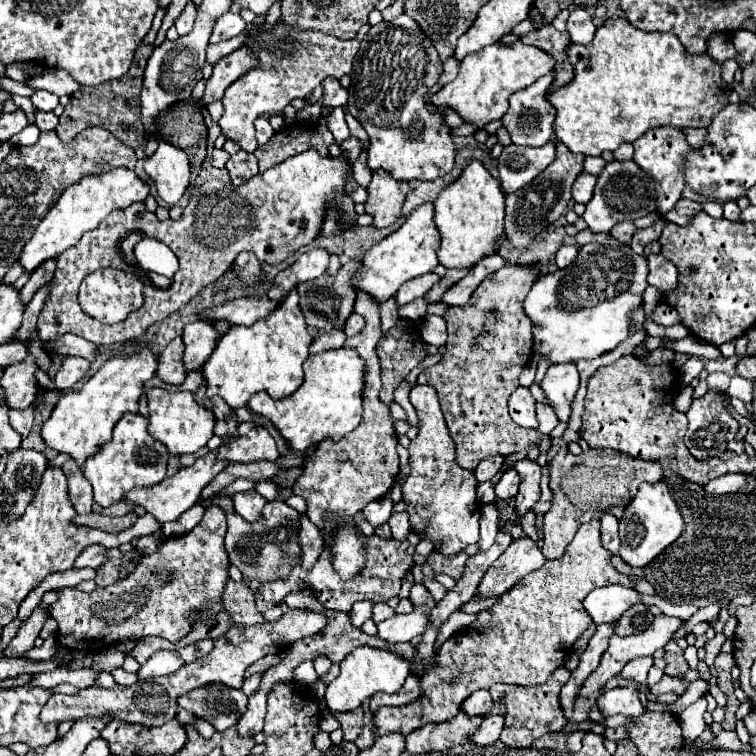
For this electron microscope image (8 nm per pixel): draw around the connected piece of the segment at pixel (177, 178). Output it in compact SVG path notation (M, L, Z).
M162 141L158 151L144 161L144 171L168 205L176 205L182 199L190 179L190 163L182 149Z

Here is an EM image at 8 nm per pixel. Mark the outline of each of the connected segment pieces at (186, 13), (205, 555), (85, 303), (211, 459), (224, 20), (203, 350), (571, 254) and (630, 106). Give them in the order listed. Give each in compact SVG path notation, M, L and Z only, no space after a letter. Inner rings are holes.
M192 1L184 7L184 11L180 13L180 17L176 19L176 29L178 29L178 35L188 35L192 31L192 25L194 25L194 5Z
M210 507L210 509L206 509L204 519L202 519L190 533L180 535L180 537L170 537L170 539L166 539L166 541L158 547L158 551L154 551L154 553L142 557L142 561L140 561L140 565L136 567L136 571L134 571L132 575L128 575L126 579L120 579L120 581L116 581L114 585L104 587L104 589L94 589L94 591L90 591L90 593L82 593L82 591L78 591L78 589L70 589L70 587L60 589L60 591L58 591L58 601L48 607L50 617L58 621L58 641L60 641L60 645L66 647L66 649L72 649L72 651L88 651L88 649L94 649L94 647L108 647L108 645L114 645L114 641L118 641L118 639L122 639L122 637L136 637L136 639L142 639L142 637L150 637L150 635L168 639L168 641L172 641L172 643L178 643L182 637L186 637L186 635L192 631L192 625L194 625L194 623L188 621L188 611L190 611L192 607L198 607L198 605L202 605L202 603L208 603L208 605L210 605L210 613L204 615L202 619L214 617L218 611L222 611L222 589L224 589L224 583L226 583L226 577L228 577L228 555L226 555L226 549L224 549L224 533L226 533L226 515L224 515L224 511L222 511L220 507Z
M98 269L82 281L78 303L86 315L98 319L100 323L114 325L124 321L132 311L138 309L138 305L144 303L142 287L144 287L142 281L134 273L120 271L120 269Z
M210 451L208 455L196 459L196 463L192 467L182 467L174 477L166 477L164 481L160 481L158 485L150 487L150 489L134 489L134 491L130 491L126 495L126 501L144 507L146 513L150 513L160 525L164 525L168 521L176 521L180 517L180 513L190 509L200 499L200 491L204 489L204 485L208 485L224 467L226 467L226 463L218 461L216 453Z
M224 13L214 23L210 43L220 43L220 41L224 41L228 37L236 37L236 35L240 35L244 31L244 27L246 27L246 23L240 17L240 13Z
M188 323L184 327L184 369L198 371L216 347L216 333L212 323Z
M562 245L562 247L558 249L558 253L556 253L556 265L558 265L558 269L568 267L568 265L574 261L576 253L578 253L578 247L572 247L572 245Z
M612 17L596 29L594 41L588 45L570 43L566 47L568 59L574 69L574 79L564 87L554 87L546 93L546 99L556 109L554 133L572 153L602 155L604 151L616 151L622 143L634 143L648 129L670 125L670 127L708 127L718 111L728 105L730 85L720 77L720 65L714 63L706 53L688 55L674 33L646 33L632 27L626 19Z

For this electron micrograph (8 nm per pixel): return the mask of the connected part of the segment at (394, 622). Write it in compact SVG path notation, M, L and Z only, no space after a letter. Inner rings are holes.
M414 609L408 615L392 615L390 619L378 623L378 637L386 643L406 643L416 635L422 635L426 629L424 609Z

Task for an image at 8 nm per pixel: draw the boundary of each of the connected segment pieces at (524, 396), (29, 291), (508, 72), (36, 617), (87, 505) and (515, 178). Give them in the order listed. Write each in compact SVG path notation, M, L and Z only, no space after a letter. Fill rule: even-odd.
M520 387L510 395L510 417L526 429L538 429L538 419L536 419L536 399L532 397L530 389Z
M44 261L28 279L28 283L20 289L20 301L22 305L28 305L30 299L34 297L34 293L44 287L46 283L50 283L50 277L54 275L54 261Z
M516 41L512 45L494 43L474 55L468 55L462 61L458 77L452 83L444 85L438 93L430 95L430 101L436 107L442 107L442 105L450 107L462 117L464 123L484 129L488 123L502 119L502 115L508 109L508 99L512 93L532 85L542 75L550 73L552 67L554 67L554 61L550 61L550 57L546 57L546 53L542 53L542 49L538 47L524 45L522 41Z
M36 609L32 613L32 617L28 621L24 621L22 629L18 631L18 635L10 641L10 645L4 649L4 657L22 657L24 651L34 647L34 641L44 625L44 621L48 619L48 611L46 609Z
M66 461L62 465L62 471L68 479L68 499L74 505L76 513L78 515L90 513L94 501L92 501L92 491L90 491L88 481L82 477L82 471L72 461Z
M554 143L544 147L518 147L508 145L498 157L500 185L506 193L514 193L538 177L554 161Z

